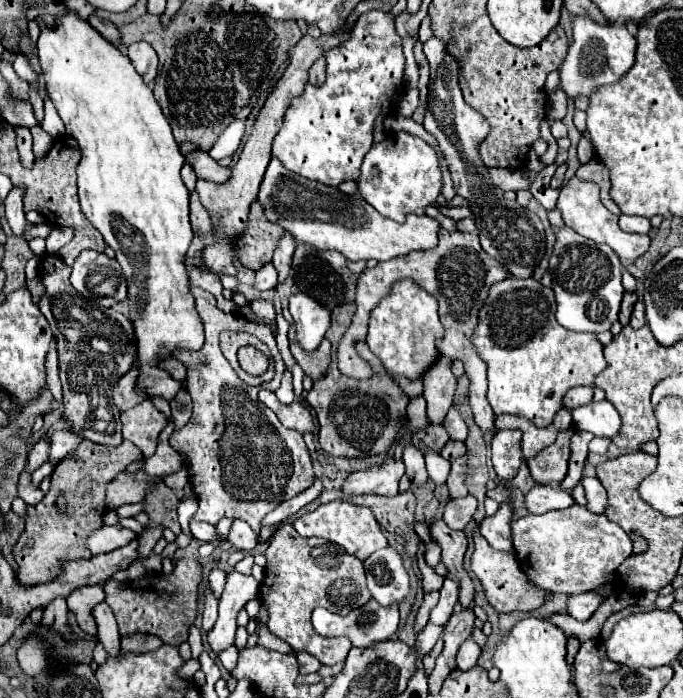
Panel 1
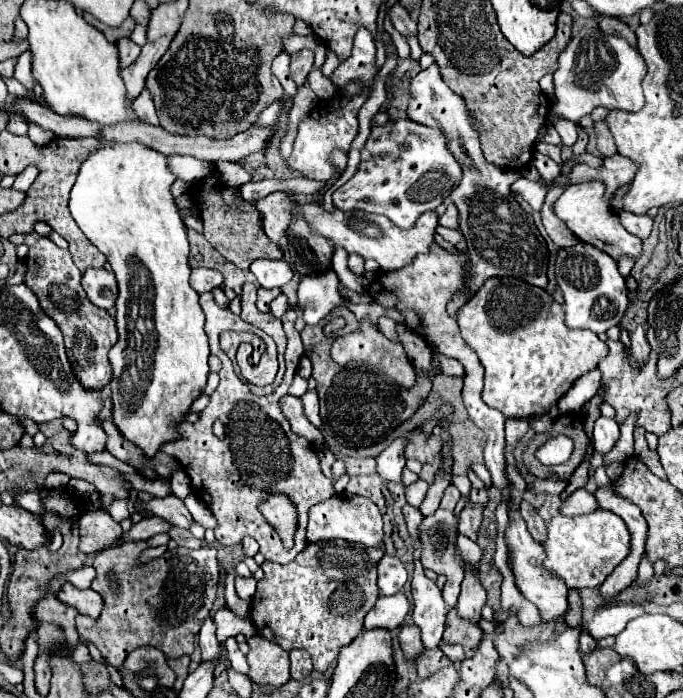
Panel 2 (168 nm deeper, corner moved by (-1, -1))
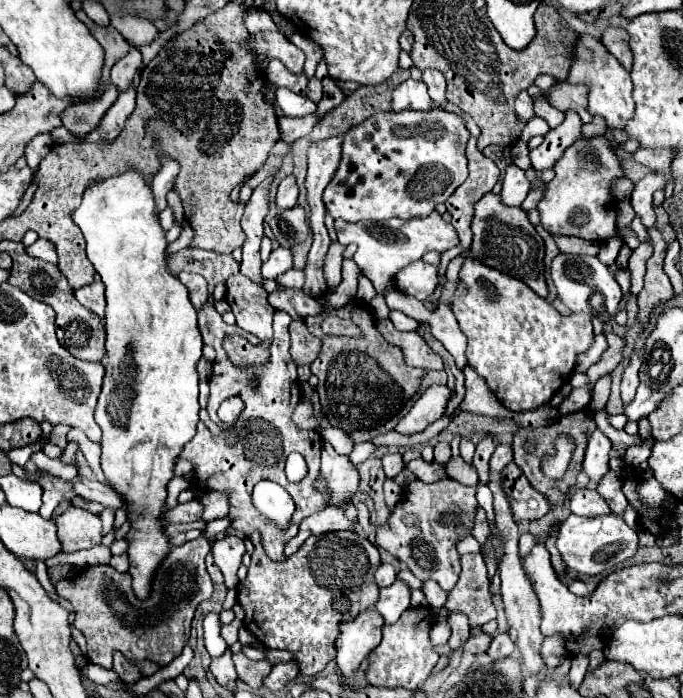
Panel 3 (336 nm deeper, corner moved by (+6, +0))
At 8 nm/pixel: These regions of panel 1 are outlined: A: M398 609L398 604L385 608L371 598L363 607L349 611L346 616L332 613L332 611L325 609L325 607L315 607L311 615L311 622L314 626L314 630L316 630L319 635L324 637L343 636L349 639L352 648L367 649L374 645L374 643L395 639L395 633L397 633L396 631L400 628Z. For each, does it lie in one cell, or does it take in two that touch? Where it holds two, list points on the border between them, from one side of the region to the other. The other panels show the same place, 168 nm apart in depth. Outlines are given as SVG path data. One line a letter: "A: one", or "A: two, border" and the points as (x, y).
A: one

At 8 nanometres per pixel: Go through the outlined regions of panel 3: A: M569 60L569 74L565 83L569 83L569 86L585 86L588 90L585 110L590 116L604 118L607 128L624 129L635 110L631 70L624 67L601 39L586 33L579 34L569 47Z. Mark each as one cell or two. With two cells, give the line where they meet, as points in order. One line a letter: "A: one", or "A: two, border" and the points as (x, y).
A: one

